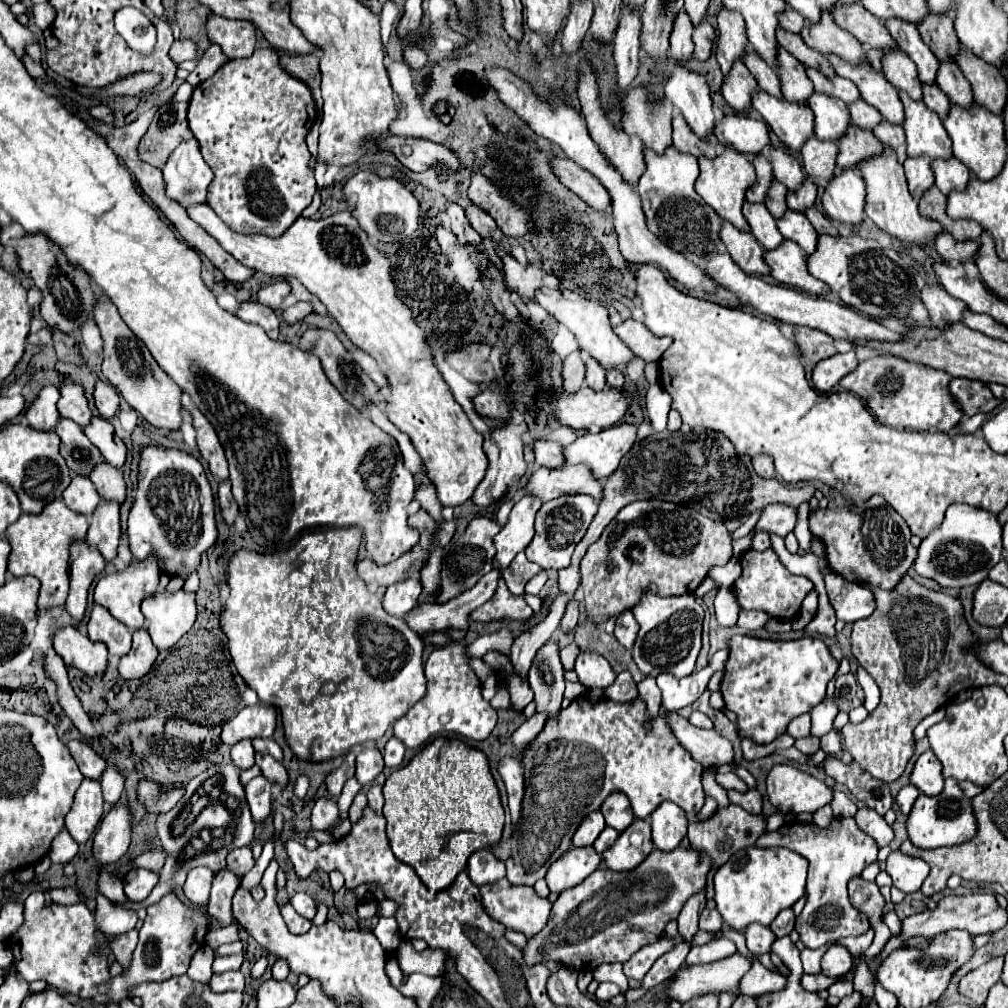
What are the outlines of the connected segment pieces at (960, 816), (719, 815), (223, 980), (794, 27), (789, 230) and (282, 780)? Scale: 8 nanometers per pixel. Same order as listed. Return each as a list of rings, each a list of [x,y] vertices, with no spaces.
[[[946,779],[942,793],[936,797],[928,797],[920,793],[908,815],[906,829],[908,829],[910,841],[920,849],[952,847],[968,841],[976,833],[976,823],[974,823],[970,799],[960,791],[956,779]]]
[[[728,805],[726,809],[716,811],[708,821],[698,823],[698,821],[690,821],[688,825],[688,839],[690,839],[690,847],[694,847],[694,851],[702,851],[706,857],[710,857],[712,861],[712,871],[718,869],[722,863],[728,861],[730,855],[734,855],[738,849],[746,849],[752,847],[754,841],[766,833],[766,819],[762,815],[750,815],[748,811],[744,811],[738,805]]]
[[[226,971],[220,975],[212,975],[210,979],[210,989],[216,993],[224,991],[244,991],[244,975],[240,971]]]
[[[788,7],[786,13],[780,15],[778,19],[780,19],[780,27],[782,27],[782,29],[786,29],[786,31],[790,31],[790,33],[802,33],[804,17],[802,17],[798,11],[794,11],[794,9]]]
[[[788,209],[784,213],[784,217],[778,219],[778,229],[784,235],[784,239],[790,239],[790,241],[798,243],[806,255],[816,251],[818,233],[814,231],[814,227],[810,225],[810,221],[806,219],[804,213]]]
[[[256,755],[256,765],[262,769],[262,775],[268,779],[268,781],[274,781],[274,783],[280,783],[282,787],[288,785],[288,773],[286,769],[282,767],[282,763],[278,763],[276,759],[272,759],[270,755]]]

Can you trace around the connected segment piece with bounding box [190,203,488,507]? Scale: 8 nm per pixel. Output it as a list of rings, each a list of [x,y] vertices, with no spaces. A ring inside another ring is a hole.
[[[206,203],[190,207],[190,215],[224,251],[234,255],[246,267],[262,271],[268,277],[296,277],[326,305],[328,315],[338,321],[348,339],[372,355],[388,377],[390,397],[386,415],[400,431],[410,435],[410,441],[436,487],[442,507],[458,507],[466,503],[482,481],[488,463],[482,451],[482,435],[470,425],[466,413],[454,401],[450,387],[432,361],[424,331],[416,325],[410,309],[398,299],[390,275],[390,261],[368,243],[358,221],[348,211],[326,219],[298,217],[282,237],[266,237],[228,229]],[[400,375],[408,377],[406,385],[398,383]]]

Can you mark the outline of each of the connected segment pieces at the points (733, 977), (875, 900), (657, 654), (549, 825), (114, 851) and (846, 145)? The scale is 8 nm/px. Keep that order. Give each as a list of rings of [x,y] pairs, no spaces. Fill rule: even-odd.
[[[734,953],[726,959],[708,963],[708,965],[692,965],[682,967],[674,981],[668,985],[666,993],[660,993],[660,999],[678,999],[690,1001],[698,995],[710,993],[730,993],[734,997],[740,995],[740,979],[752,967],[752,959]]]
[[[856,877],[856,879],[852,879],[852,881],[848,883],[848,893],[850,893],[852,905],[854,905],[858,911],[862,911],[864,915],[868,915],[870,925],[872,925],[872,929],[874,929],[874,941],[872,941],[872,945],[864,951],[866,959],[872,959],[872,957],[876,957],[876,955],[882,951],[884,943],[886,943],[886,941],[890,939],[890,935],[892,935],[890,929],[882,923],[882,909],[884,909],[884,905],[886,905],[886,901],[884,901],[882,893],[878,891],[878,885],[876,885],[876,883],[868,883],[868,881],[864,881],[862,877]]]
[[[644,593],[640,603],[632,609],[640,631],[636,643],[632,647],[632,657],[638,669],[644,675],[660,675],[664,669],[672,675],[686,677],[694,671],[696,657],[700,651],[700,633],[702,633],[702,619],[704,609],[696,603],[694,595],[680,595],[680,597],[658,597],[654,593]]]
[[[580,695],[572,701],[568,709],[562,709],[562,727],[554,727],[554,721],[546,723],[538,739],[524,751],[524,777],[526,777],[526,795],[522,803],[522,819],[508,841],[498,843],[504,851],[494,851],[506,863],[506,879],[516,885],[534,885],[536,879],[542,879],[552,861],[556,861],[572,843],[572,833],[578,823],[594,809],[602,805],[608,793],[622,791],[628,795],[634,815],[646,819],[662,801],[674,801],[688,815],[696,815],[704,805],[704,791],[700,783],[702,765],[690,757],[688,751],[670,733],[664,719],[656,717],[652,731],[642,729],[646,705],[636,699],[634,703],[610,703],[602,697],[596,705],[590,705],[586,695]]]
[[[112,807],[102,819],[92,845],[92,855],[100,865],[114,865],[128,851],[130,845],[130,811],[126,807]]]
[[[850,125],[846,135],[838,141],[838,149],[840,153],[838,153],[836,165],[840,171],[846,171],[846,167],[858,169],[858,163],[870,157],[876,157],[884,151],[882,143],[870,131],[862,131],[854,125]]]

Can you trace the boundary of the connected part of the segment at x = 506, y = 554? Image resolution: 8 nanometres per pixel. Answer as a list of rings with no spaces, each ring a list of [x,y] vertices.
[[[524,495],[510,511],[506,525],[494,537],[496,547],[496,565],[498,571],[504,571],[518,551],[524,551],[534,537],[534,515],[540,509],[542,501],[530,495]]]

